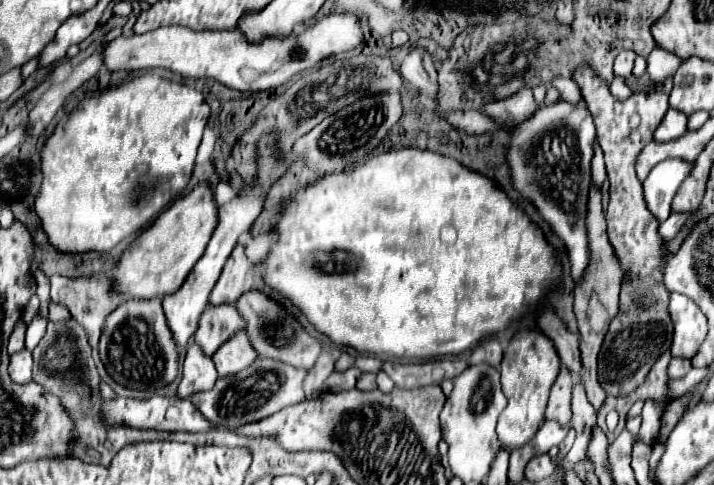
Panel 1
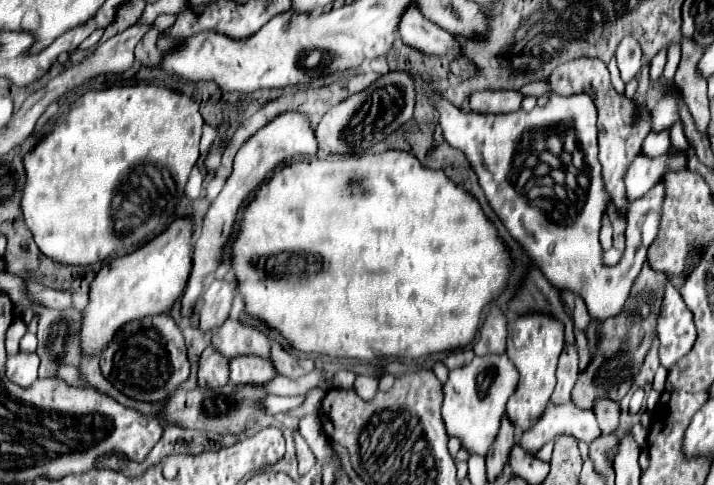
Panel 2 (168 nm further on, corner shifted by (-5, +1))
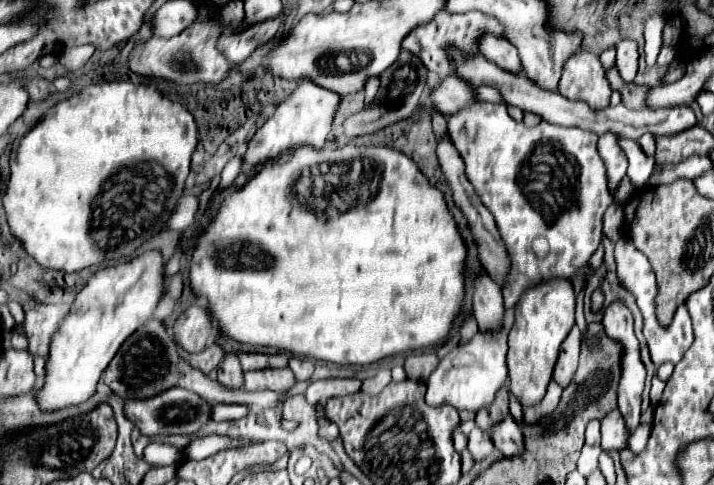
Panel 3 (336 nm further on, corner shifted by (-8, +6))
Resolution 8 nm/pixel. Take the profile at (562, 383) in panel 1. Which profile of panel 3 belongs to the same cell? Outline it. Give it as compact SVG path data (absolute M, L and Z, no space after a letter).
M574 326L568 334L568 338L562 342L562 348L560 348L560 356L558 356L558 362L556 362L556 368L554 368L554 380L566 388L566 384L570 384L576 368L578 368L578 354L580 354L580 336L582 332L578 330L578 326Z

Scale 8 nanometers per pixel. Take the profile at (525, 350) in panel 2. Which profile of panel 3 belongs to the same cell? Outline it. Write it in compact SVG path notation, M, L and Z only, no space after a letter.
M552 278L528 288L514 310L514 326L508 336L506 364L510 370L510 390L520 404L538 404L546 394L546 384L558 358L560 344L574 326L574 288L570 280Z

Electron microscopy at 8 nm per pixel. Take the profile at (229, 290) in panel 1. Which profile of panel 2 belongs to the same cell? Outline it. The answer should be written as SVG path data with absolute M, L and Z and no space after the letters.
M215 281L211 287L203 293L203 305L201 305L201 329L213 331L223 321L227 321L233 297L235 297L237 285L227 285L225 281Z

